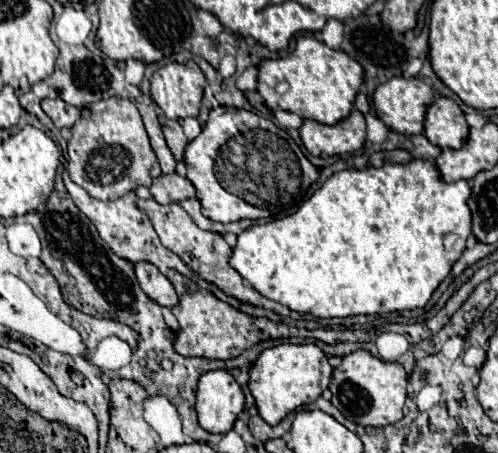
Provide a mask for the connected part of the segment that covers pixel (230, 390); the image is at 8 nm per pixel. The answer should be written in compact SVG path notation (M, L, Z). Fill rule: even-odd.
M226 370L206 372L196 390L198 424L212 434L232 430L238 414L244 410L244 392Z

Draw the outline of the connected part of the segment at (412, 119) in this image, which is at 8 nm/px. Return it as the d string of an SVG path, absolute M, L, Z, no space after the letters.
M392 78L388 82L384 82L382 86L376 88L374 92L374 108L380 120L384 120L384 124L388 124L388 128L392 132L400 132L400 134L420 134L424 130L424 118L426 118L426 110L428 106L434 102L434 88L424 82L422 78Z

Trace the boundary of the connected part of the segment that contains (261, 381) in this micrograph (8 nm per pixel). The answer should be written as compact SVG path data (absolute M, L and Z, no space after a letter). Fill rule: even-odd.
M280 344L280 346L274 346L274 348L260 352L260 356L256 358L256 362L250 368L248 386L250 386L250 392L256 400L256 408L258 408L260 416L264 418L264 422L268 422L270 426L276 426L286 414L294 412L300 406L316 402L316 398L328 388L330 378L332 378L332 366L328 364L328 356L316 344L304 344L304 346Z

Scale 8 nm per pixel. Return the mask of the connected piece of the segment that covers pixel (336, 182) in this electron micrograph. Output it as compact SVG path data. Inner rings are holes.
M412 160L408 164L384 164L382 168L366 168L366 170L342 170L332 174L322 188L318 188L302 206L298 212L278 218L266 224L256 224L246 228L232 250L230 266L262 296L294 310L300 314L312 314L316 318L346 318L346 316L358 316L358 314L378 314L378 312L396 312L396 310L412 310L412 308L424 308L430 300L432 292L438 288L438 284L450 274L454 262L464 252L466 238L470 236L470 208L466 204L470 196L470 182L452 182L446 184L440 180L440 172L436 164L426 160ZM454 234L456 240L452 244L452 250L444 246L446 236Z

